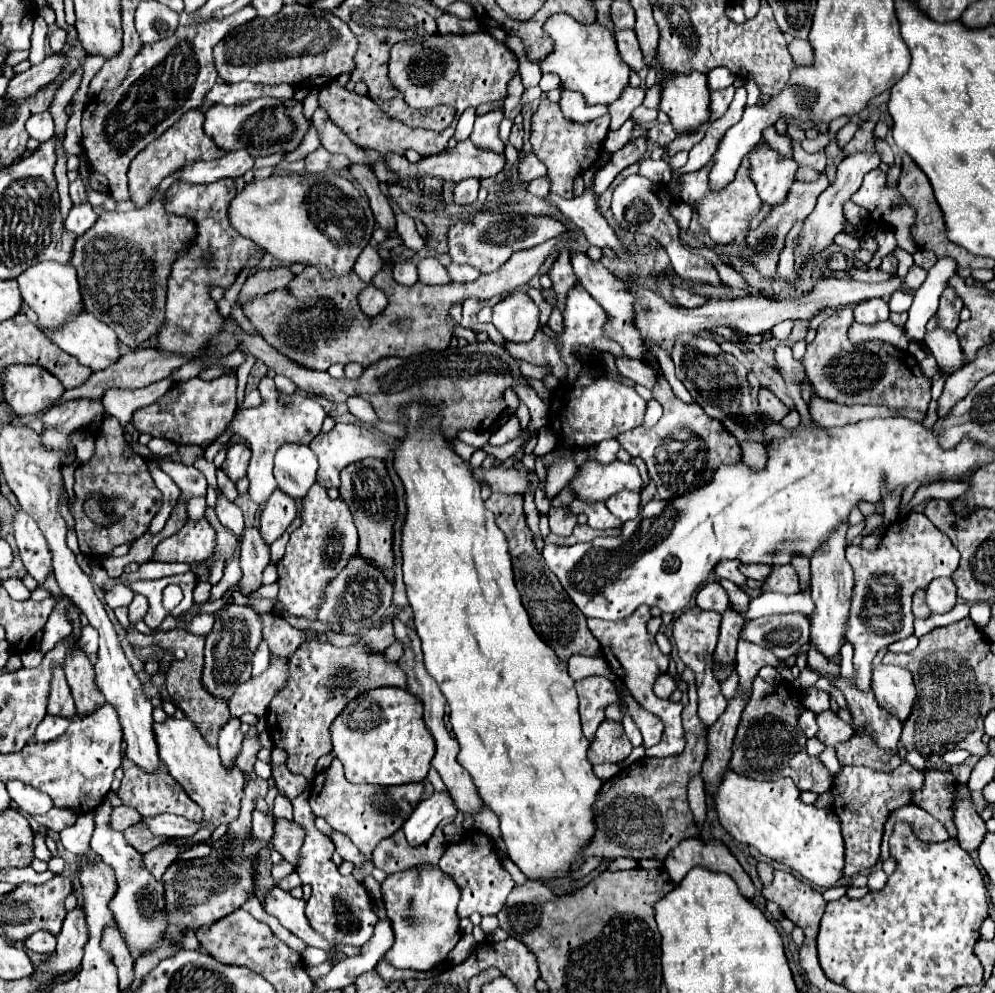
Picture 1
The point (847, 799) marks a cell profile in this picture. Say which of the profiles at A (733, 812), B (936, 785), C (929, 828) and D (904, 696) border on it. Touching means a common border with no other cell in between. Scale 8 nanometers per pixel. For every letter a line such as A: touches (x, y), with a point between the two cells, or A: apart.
A: touches (842, 839)
B: touches (918, 790)
C: touches (884, 824)
D: apart

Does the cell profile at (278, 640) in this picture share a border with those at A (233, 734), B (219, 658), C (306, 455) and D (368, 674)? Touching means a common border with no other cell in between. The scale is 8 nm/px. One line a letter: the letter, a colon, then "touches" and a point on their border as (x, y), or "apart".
A: apart
B: touches (261, 627)
C: apart
D: touches (296, 649)

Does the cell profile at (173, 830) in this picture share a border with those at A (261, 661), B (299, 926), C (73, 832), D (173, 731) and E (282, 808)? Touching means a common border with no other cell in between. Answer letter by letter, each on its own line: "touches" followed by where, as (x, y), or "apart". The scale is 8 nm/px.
A: apart
B: apart
C: apart
D: touches (185, 837)
E: apart

